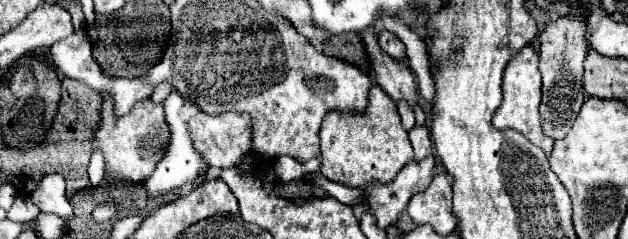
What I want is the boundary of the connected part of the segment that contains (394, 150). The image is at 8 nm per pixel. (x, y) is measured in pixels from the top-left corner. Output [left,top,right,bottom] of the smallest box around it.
[321,86,413,188]

